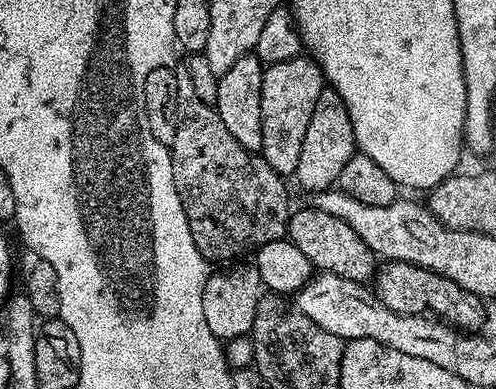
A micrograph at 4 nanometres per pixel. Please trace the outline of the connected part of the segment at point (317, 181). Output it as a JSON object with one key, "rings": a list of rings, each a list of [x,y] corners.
{"rings":[[[325,87],[317,99],[317,107],[313,107],[313,115],[309,119],[309,128],[305,130],[305,139],[301,142],[301,159],[297,159],[297,167],[293,174],[303,189],[322,191],[336,184],[349,159],[357,152],[353,123],[349,119],[349,111],[337,95],[337,91]]]}

